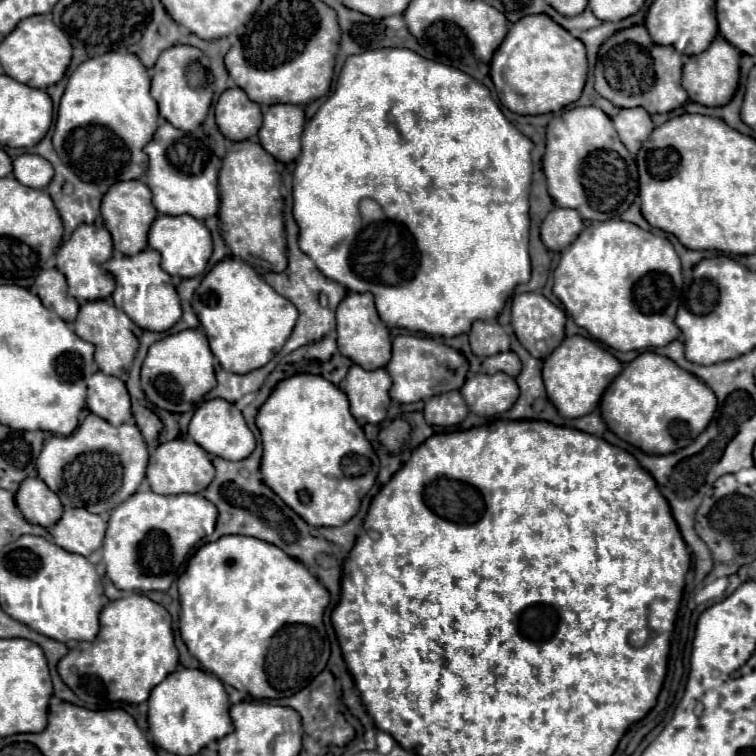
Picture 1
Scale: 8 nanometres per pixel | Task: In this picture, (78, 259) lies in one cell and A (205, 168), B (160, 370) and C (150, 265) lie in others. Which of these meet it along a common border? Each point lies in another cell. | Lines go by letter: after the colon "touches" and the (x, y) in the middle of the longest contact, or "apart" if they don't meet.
A: apart
B: apart
C: touches (111, 273)

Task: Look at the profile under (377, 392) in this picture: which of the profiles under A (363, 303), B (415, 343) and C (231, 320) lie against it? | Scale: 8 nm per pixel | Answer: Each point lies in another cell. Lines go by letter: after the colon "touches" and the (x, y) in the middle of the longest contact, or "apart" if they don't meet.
A: touches (366, 369)
B: touches (391, 384)
C: apart

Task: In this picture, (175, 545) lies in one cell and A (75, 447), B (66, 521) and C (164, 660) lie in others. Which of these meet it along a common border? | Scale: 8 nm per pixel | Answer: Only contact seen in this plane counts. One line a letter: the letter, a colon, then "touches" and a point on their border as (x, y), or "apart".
A: touches (124, 501)
B: touches (104, 534)
C: touches (137, 591)

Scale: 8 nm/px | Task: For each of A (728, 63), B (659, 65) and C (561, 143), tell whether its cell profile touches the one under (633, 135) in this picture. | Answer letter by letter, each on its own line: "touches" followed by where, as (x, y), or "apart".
A: apart
B: touches (636, 107)
C: touches (620, 138)

